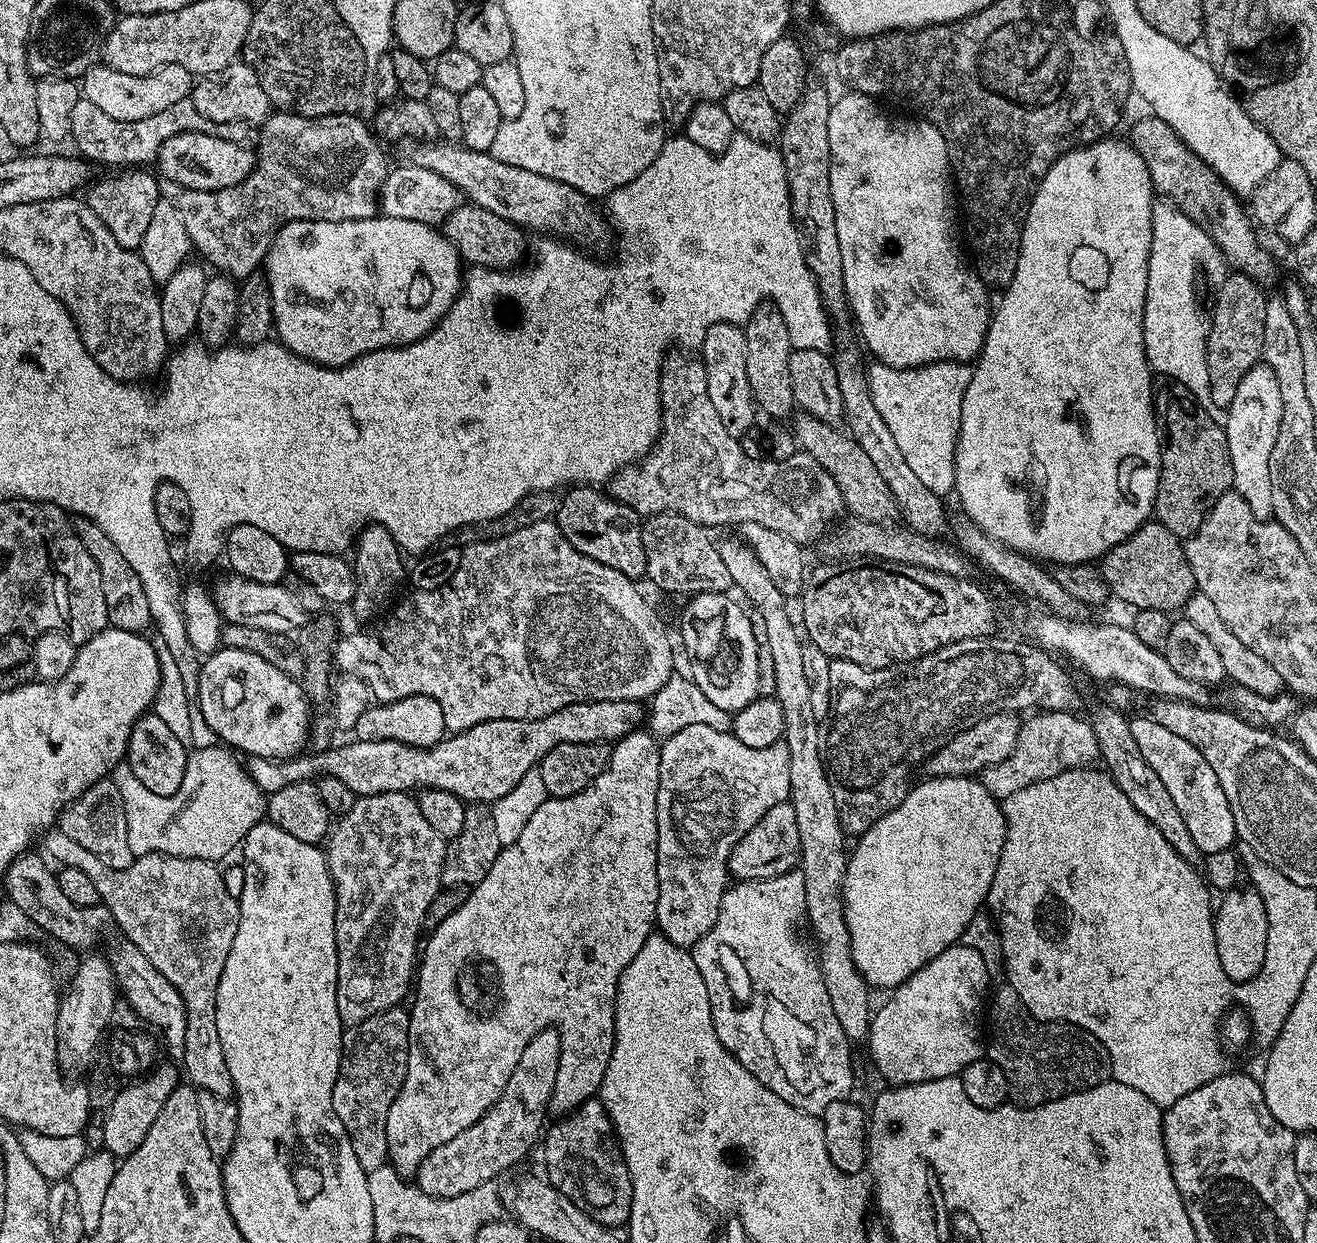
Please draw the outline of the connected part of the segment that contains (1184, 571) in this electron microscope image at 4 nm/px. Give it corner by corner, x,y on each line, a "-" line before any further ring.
1149,522
1134,530
1130,538
1118,542
1102,557
1098,567
1102,578
1106,578
1109,593
1129,604
1132,610
1145,608
1176,614
1197,591
1194,570
1186,562
1181,537
1170,534
1159,522

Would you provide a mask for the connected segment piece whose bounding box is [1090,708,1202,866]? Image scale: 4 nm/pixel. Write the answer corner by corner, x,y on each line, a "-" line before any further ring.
1096,708
1092,712
1092,716
1090,715
1090,723
1097,738
1100,750
1099,759
1102,764
1103,762
1105,764
1103,767
1112,777
1112,781
1122,790
1122,794
1126,794
1126,798
1130,798
1130,802
1134,802
1134,810
1138,810
1144,818
1154,822
1154,826
1158,826
1158,830
1162,830
1162,838
1166,838
1166,842
1170,842
1170,846
1174,846
1174,850
1183,860
1193,866
1199,865
1202,854
1198,850
1198,846
1194,846
1194,838
1190,838
1190,830
1186,830
1186,822
1182,822
1182,814
1178,814
1178,806
1174,806
1174,798
1170,798
1166,786
1162,786
1162,778
1158,778
1158,774
1154,774
1154,769
1150,767
1150,762
1146,762
1146,758
1142,758
1142,750
1138,750
1138,742
1134,742
1134,734
1130,730
1129,717
1123,716
1116,708

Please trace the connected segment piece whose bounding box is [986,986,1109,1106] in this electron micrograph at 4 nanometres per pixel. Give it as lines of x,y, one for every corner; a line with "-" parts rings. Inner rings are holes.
1001,986
994,996
995,992
990,1000
992,1013
986,1016
987,1027
992,1027
992,1037
986,1040
986,1056
1006,1074
1011,1099
1017,1105
1048,1104
1070,1092
1084,1091
1080,1084
1093,1088
1109,1079
1104,1072
1105,1052
1100,1052
1102,1042
1096,1044
1094,1034
1074,1025
1058,1028
1054,1022
1034,1018
1013,988

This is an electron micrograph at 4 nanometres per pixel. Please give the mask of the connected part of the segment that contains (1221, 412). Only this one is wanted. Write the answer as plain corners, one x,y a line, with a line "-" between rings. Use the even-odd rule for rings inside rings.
1156,202
1152,205
1152,241
1150,242
1150,262
1146,274
1146,306
1144,307
1144,345
1148,367
1153,373
1169,376
1169,381
1181,384
1196,399
1197,404
1214,418
1214,422
1225,424
1228,410
1219,408
1210,398
1210,366
1208,365
1208,326
1206,312
1200,309
1196,297
1196,275
1200,268
1208,272
1213,282
1219,282
1226,275
1226,261
1220,247
1208,237
1208,232
1200,228
1181,208
1171,202

